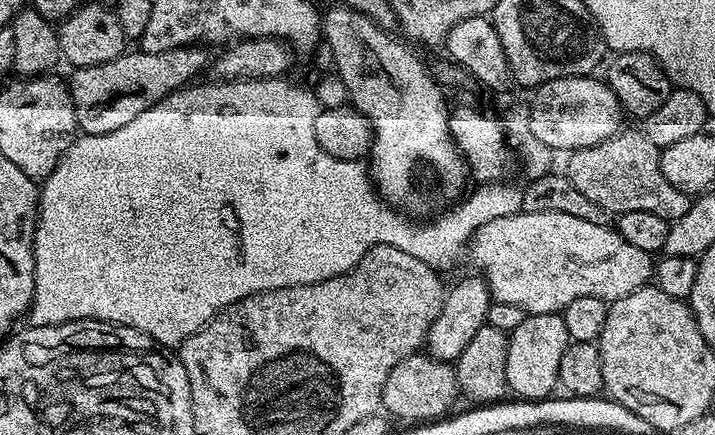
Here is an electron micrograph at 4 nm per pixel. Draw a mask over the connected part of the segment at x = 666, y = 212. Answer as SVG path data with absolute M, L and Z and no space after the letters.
M621 130L606 142L598 142L598 146L586 146L571 153L567 157L566 175L585 198L590 198L590 202L602 206L608 212L619 214L630 210L646 210L646 214L655 214L672 223L686 214L692 200L666 181L661 168L661 151L658 146L654 146L654 142L650 142L650 138L646 138L643 130Z

